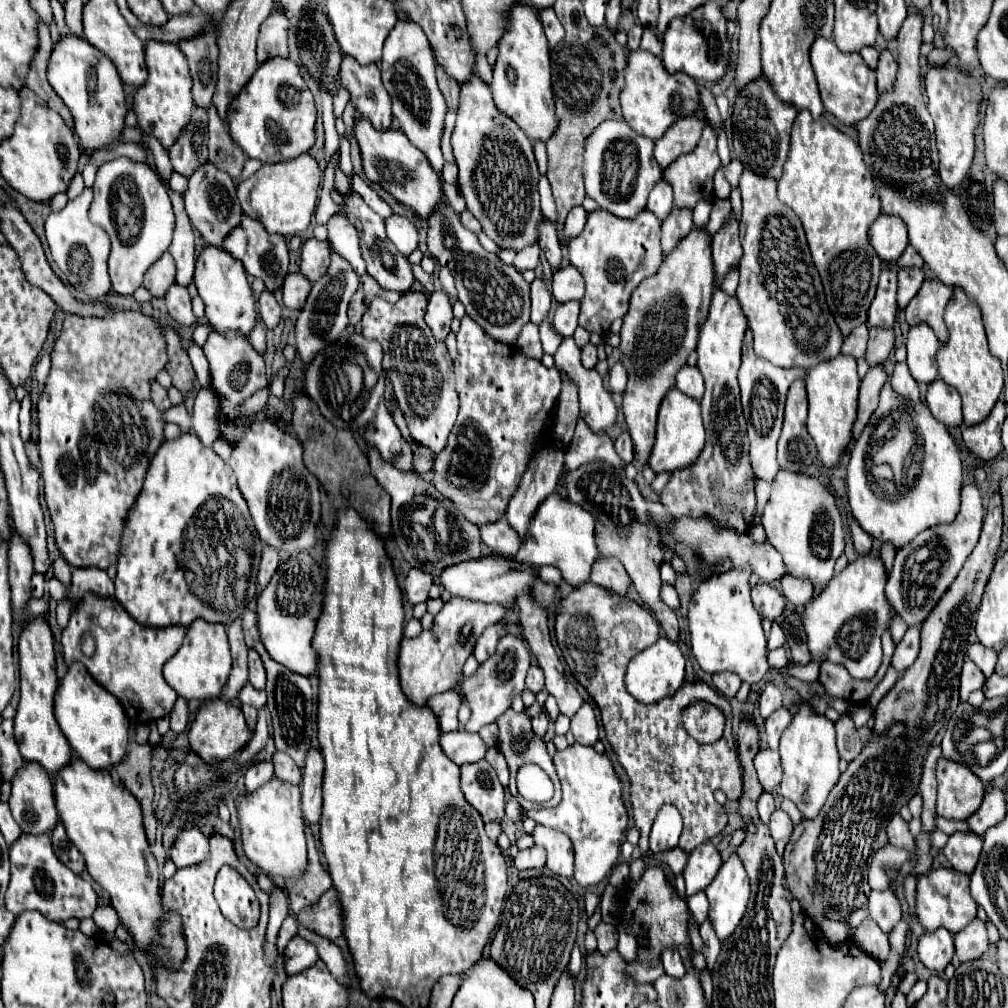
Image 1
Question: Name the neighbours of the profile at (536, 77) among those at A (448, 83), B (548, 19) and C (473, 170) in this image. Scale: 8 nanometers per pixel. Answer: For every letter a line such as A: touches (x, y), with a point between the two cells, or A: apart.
A: apart
B: touches (543, 31)
C: touches (508, 115)

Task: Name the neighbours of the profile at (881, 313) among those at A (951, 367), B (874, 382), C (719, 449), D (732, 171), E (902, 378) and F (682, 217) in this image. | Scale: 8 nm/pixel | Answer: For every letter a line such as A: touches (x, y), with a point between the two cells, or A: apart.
A: apart
B: apart
C: apart
D: apart
E: apart
F: apart

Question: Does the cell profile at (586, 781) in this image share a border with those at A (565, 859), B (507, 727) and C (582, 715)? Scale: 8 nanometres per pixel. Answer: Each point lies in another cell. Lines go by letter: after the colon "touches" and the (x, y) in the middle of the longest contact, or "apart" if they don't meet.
A: touches (567, 837)
B: touches (560, 786)
C: touches (583, 744)

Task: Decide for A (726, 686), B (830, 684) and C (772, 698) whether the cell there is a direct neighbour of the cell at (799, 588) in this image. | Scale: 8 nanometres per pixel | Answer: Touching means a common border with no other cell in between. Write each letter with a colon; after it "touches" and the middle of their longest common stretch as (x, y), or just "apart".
A: apart
B: apart
C: apart

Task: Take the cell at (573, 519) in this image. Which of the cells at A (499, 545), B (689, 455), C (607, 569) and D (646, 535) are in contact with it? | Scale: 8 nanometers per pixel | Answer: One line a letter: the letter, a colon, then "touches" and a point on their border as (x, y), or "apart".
A: touches (519, 547)
B: apart
C: touches (591, 566)
D: touches (592, 518)

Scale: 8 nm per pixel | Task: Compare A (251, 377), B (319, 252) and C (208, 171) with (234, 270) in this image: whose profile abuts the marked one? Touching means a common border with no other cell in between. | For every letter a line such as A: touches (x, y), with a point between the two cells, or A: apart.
A: touches (230, 332)
B: apart
C: touches (212, 245)

